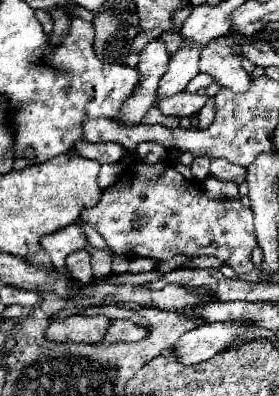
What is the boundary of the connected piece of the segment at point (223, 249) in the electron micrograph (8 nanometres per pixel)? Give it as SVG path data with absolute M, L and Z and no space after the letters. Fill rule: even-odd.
M134 162L116 184L102 192L100 202L94 208L86 208L80 218L94 226L106 240L110 250L120 256L146 256L154 260L168 260L174 254L188 256L216 256L236 270L236 274L250 272L254 268L250 254L256 248L256 234L252 224L252 210L240 200L212 200L206 196L200 182L186 180L166 162L146 164Z

